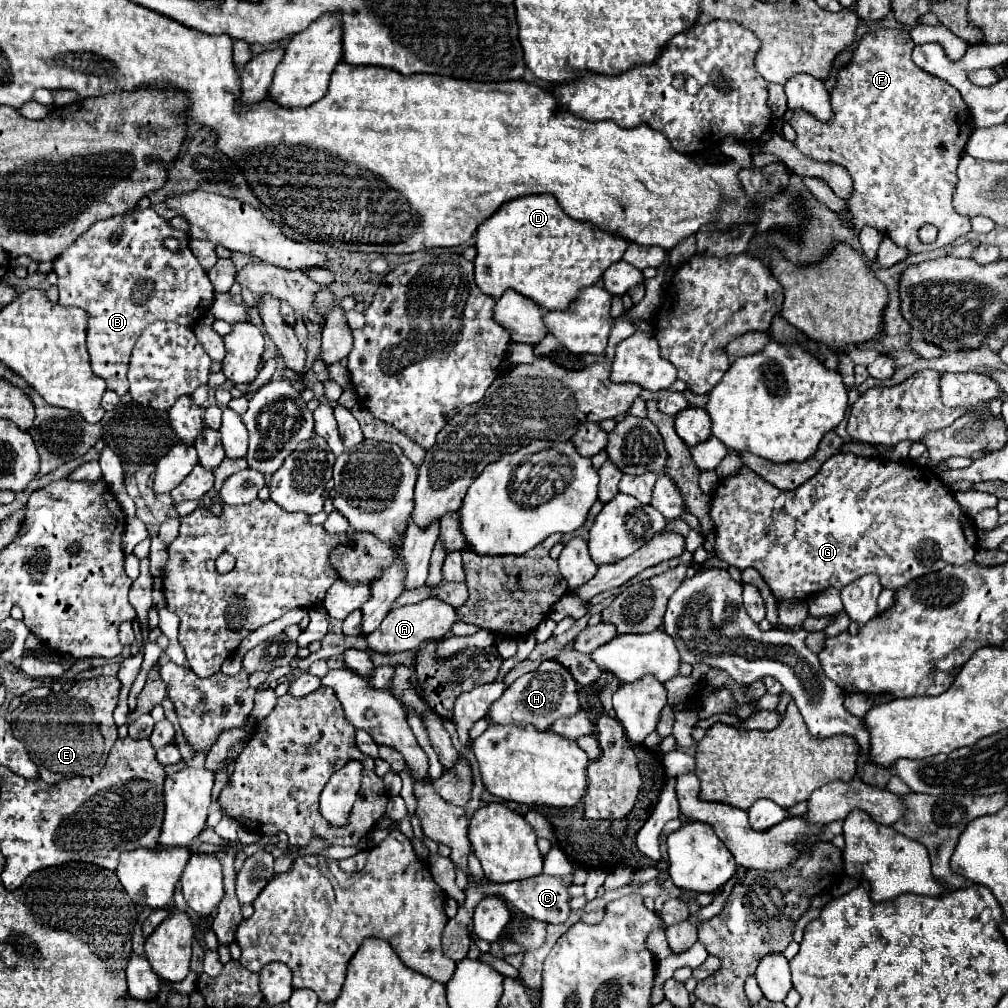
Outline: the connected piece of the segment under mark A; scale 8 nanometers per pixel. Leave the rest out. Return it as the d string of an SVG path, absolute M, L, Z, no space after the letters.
M436 598L422 600L414 606L404 606L404 608L394 608L388 612L388 616L382 620L378 630L366 638L366 648L380 652L380 654L394 654L394 652L412 652L416 650L422 642L430 640L442 640L448 632L450 626L458 620L456 610L452 606L446 606L446 602L438 602Z

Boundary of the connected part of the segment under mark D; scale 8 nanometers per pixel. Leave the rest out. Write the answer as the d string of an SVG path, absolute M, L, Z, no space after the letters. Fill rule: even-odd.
M522 196L506 202L494 216L490 216L476 232L476 284L478 288L492 296L500 298L506 290L516 290L518 294L534 300L544 310L568 310L570 304L578 298L580 288L594 286L604 270L614 262L622 260L628 242L624 238L602 232L592 224L582 224L570 218L554 196Z

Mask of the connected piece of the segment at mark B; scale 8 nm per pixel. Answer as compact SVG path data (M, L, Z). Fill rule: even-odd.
M152 208L146 210L134 210L130 214L120 214L108 220L96 222L82 238L78 238L68 250L54 260L54 272L58 274L58 292L60 292L60 306L76 306L88 312L88 324L86 324L86 348L92 362L92 372L106 380L108 390L116 392L118 396L124 396L128 392L128 360L132 354L132 348L142 334L142 330L156 320L170 320L182 326L194 324L200 316L204 316L212 302L214 302L214 286L208 280L206 270L198 264L194 254L190 252L190 236L184 230L172 228L162 216L158 216ZM122 228L122 238L112 244L110 234ZM174 236L180 240L182 250L170 252L164 246L164 238Z

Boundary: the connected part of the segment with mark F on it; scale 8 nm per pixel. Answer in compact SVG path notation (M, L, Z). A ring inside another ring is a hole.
M876 30L866 34L858 44L852 62L838 72L838 84L830 92L830 102L836 112L834 122L822 126L822 122L810 114L796 110L790 118L790 126L798 134L794 146L802 154L820 162L836 162L850 172L854 180L854 194L846 202L850 206L852 222L842 220L842 224L854 234L860 234L862 226L870 224L898 246L918 254L950 246L954 240L970 232L970 220L962 218L952 208L952 190L958 158L972 134L972 124L958 90L950 88L948 82L938 82L938 78L930 78L930 74L918 70L912 62L912 48L914 42L906 30ZM958 110L964 110L964 134L960 134ZM924 224L938 228L938 238L932 244L924 244L918 238L918 230Z

